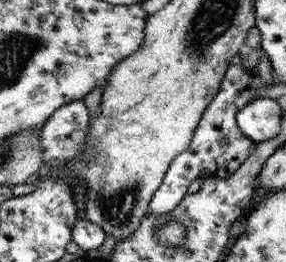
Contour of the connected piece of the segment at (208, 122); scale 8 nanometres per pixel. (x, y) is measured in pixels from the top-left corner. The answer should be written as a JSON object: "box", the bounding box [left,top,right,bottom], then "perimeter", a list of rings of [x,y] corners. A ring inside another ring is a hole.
{"box":[146,51,258,216],"perimeter":[[[248,51],[238,52],[234,55],[225,70],[224,76],[219,84],[218,92],[212,97],[209,105],[204,109],[203,115],[200,117],[199,123],[194,129],[190,144],[188,148],[181,152],[178,156],[174,157],[169,164],[168,170],[166,170],[164,178],[162,179],[161,185],[158,190],[154,192],[150,202],[148,203],[148,209],[146,213],[152,213],[152,215],[164,216],[176,208],[176,205],[183,200],[183,196],[187,193],[188,185],[196,178],[200,176],[210,176],[212,178],[218,178],[220,180],[226,180],[234,171],[248,158],[251,150],[254,150],[255,143],[250,139],[247,139],[237,127],[235,116],[238,110],[240,110],[246,103],[250,102],[255,98],[255,87],[258,87],[257,74],[252,74],[244,69],[244,66],[240,63],[240,53]]]}

